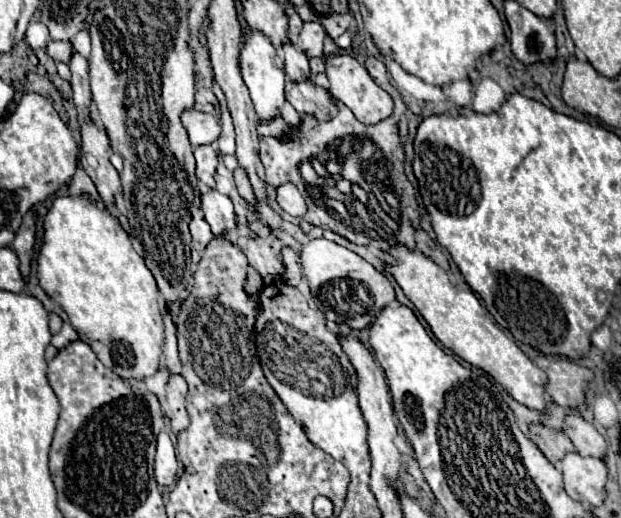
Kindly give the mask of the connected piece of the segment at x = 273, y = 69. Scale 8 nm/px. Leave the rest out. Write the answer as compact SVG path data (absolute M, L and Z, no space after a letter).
M251 31L249 35L245 35L245 45L241 51L241 75L243 81L251 93L257 117L261 123L271 123L275 117L281 115L281 107L285 103L285 71L283 71L283 59L279 49L275 49L269 39L265 39L265 35L261 35L259 31Z

